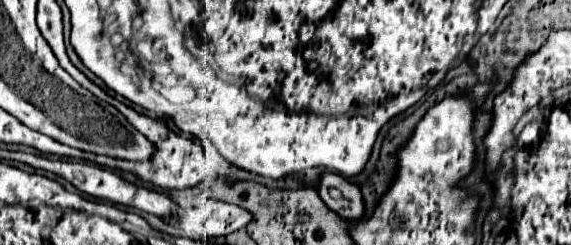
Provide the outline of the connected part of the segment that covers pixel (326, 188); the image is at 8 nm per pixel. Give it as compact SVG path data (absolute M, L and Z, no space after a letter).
M324 172L318 182L318 194L340 218L344 220L358 220L364 216L364 202L360 188L350 184L340 174Z

